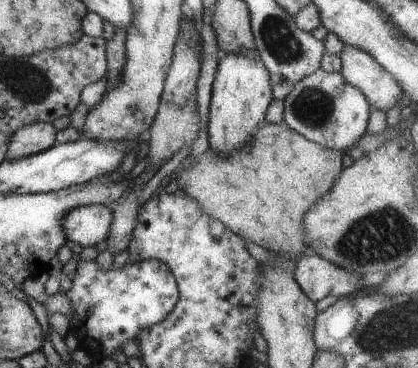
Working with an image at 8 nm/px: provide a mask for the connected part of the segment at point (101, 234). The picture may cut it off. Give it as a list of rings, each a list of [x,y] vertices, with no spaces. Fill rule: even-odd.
[[[80,206],[65,215],[63,228],[68,241],[94,247],[107,239],[112,222],[112,210],[108,206]]]

